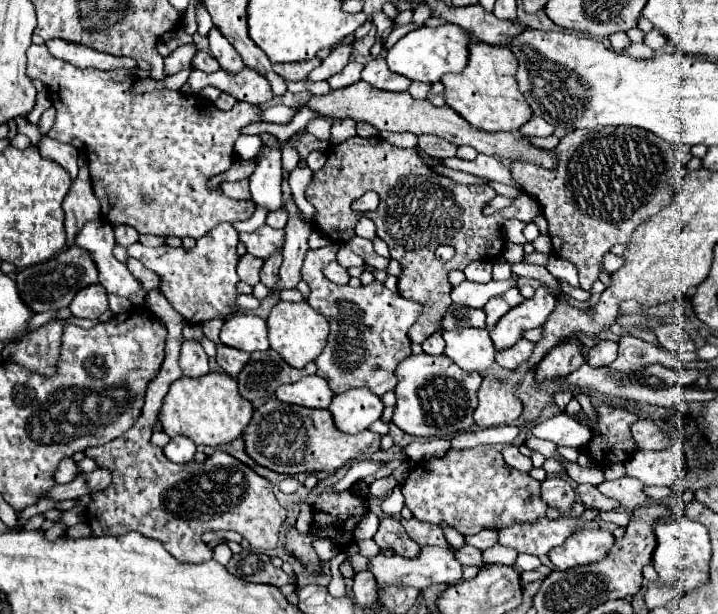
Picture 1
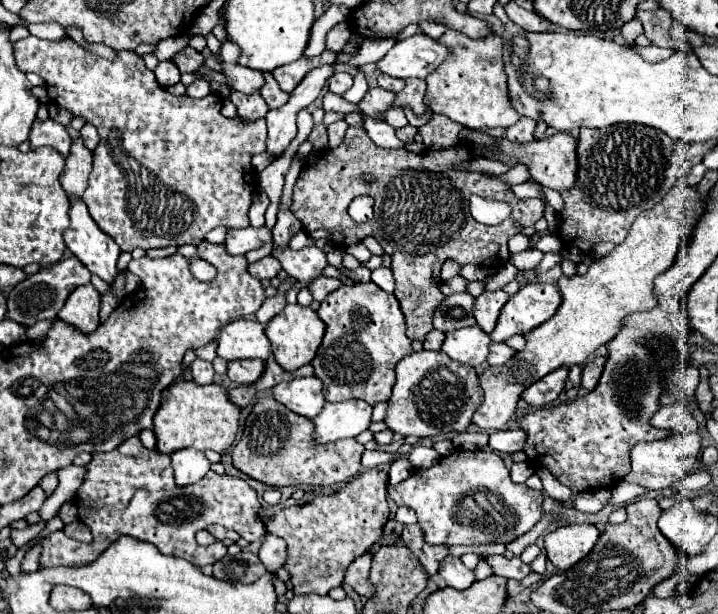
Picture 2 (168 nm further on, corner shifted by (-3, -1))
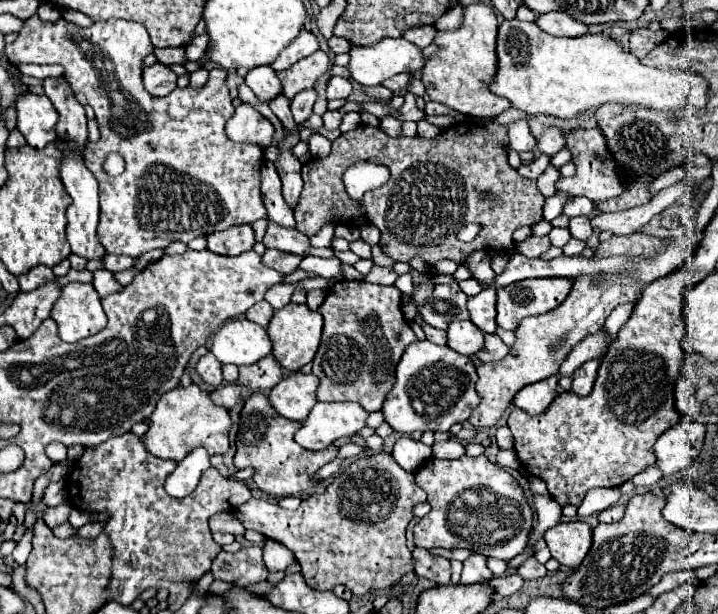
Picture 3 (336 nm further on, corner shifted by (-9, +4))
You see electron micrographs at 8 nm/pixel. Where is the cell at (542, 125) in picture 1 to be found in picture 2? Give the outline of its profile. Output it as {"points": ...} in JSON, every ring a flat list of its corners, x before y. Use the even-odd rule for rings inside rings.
{"points":[[519,118,519,122,515,126,507,128,505,136,511,142,527,142,527,140,533,140,535,126,537,126,537,122,533,118]]}

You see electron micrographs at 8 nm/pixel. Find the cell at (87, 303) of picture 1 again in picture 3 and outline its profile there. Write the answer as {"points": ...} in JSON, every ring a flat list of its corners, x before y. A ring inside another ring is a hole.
{"points":[[67,283,51,311,59,337,67,343,91,337,107,325,99,295,91,283]]}

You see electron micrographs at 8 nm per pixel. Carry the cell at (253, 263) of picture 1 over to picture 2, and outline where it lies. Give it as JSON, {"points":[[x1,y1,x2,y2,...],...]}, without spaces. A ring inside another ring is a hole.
{"points":[[265,256,265,258,249,264,247,270,249,270,249,274,255,276,257,280,269,280,269,278,273,278,273,276,277,276,277,274,281,272,281,264,279,264,279,260,273,258,273,256]]}

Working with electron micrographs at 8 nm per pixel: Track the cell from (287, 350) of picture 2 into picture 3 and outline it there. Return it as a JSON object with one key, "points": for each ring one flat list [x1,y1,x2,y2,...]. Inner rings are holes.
{"points":[[287,303,283,309,275,311,271,323,267,325,267,335,273,343,275,361,279,361,279,365,287,371,299,371,303,365,311,363,319,347,321,329,323,329,323,317,317,311,311,311,307,305]]}

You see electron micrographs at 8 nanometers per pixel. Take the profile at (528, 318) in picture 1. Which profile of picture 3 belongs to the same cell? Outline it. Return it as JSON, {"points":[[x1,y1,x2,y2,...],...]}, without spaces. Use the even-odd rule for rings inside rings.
{"points":[[545,277,545,279,527,279,527,281,511,283,503,289,499,289,497,291,497,325,501,329,515,331,517,325,525,317,547,313,547,311,555,309,569,295,569,291,573,287,573,281,575,281,573,277]]}

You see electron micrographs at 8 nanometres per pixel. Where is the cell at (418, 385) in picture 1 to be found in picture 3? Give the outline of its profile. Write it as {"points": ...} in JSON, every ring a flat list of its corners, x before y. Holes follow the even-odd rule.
{"points":[[415,341,405,349,397,365,395,385,381,411,393,431,399,433,449,431,453,423,467,421,471,411,479,405,481,397,475,391,475,381,475,365,469,357,451,351,447,345,439,347,429,341]]}

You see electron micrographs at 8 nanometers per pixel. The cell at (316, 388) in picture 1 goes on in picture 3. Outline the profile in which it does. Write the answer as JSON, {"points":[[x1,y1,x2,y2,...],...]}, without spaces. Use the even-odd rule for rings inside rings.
{"points":[[289,373,285,375,269,393,271,407,287,419,305,421,311,407,317,403,315,391,319,387,319,379,303,373]]}

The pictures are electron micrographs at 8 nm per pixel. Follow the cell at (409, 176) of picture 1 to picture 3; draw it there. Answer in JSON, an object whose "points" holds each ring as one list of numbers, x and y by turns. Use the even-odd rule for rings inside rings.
{"points":[[457,123,457,127,441,131,435,139,419,135,389,137,379,127,359,125,333,142,326,158,309,159,303,165,303,191,299,205,295,205,295,229,311,237,325,221,351,223,353,215,365,211,367,221,381,229,383,253,395,261,421,257,427,265,439,259,461,263,477,249,513,251,513,231,543,219,543,195,533,181,521,177,507,163,507,145,507,129,497,123,485,127],[361,160,385,165,391,177,379,189,367,191,363,207,357,207,345,193,341,175],[465,223,481,225,481,233,471,243,457,239]]}

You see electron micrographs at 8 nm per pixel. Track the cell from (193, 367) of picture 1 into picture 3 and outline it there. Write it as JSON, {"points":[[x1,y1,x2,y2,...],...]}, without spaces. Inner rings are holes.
{"points":[[207,353,207,355,203,355,201,359,199,359,199,363,197,363,197,373,203,377,203,381,205,383,209,383,209,385,221,385,221,381,223,381,223,375,221,375,221,363,211,355,211,353]]}

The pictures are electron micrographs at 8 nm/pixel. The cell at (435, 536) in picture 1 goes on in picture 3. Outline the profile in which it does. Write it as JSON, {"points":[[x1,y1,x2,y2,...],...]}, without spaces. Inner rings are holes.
{"points":[[415,547,413,551,413,565,415,573,419,577,425,577,437,585,447,585,451,583,451,563,447,559,435,557,429,551]]}

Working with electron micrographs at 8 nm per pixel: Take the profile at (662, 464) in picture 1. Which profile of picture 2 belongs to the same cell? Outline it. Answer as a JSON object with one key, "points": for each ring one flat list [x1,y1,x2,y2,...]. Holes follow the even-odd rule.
{"points":[[675,434,675,436,667,436,665,440,657,440,657,442,639,442,631,450,633,466,631,466,631,472,623,478,623,482,639,484,645,490,669,488,693,470,699,452,701,452,699,434]]}

